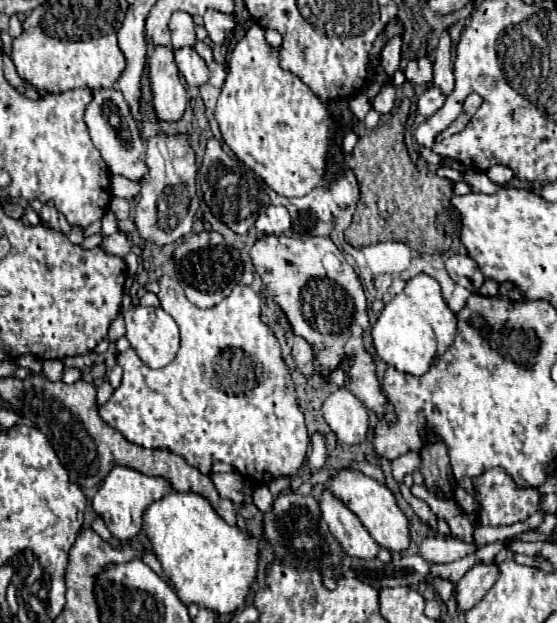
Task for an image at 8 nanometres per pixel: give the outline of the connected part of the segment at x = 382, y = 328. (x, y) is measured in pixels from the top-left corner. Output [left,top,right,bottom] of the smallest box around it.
[372,273,456,375]

